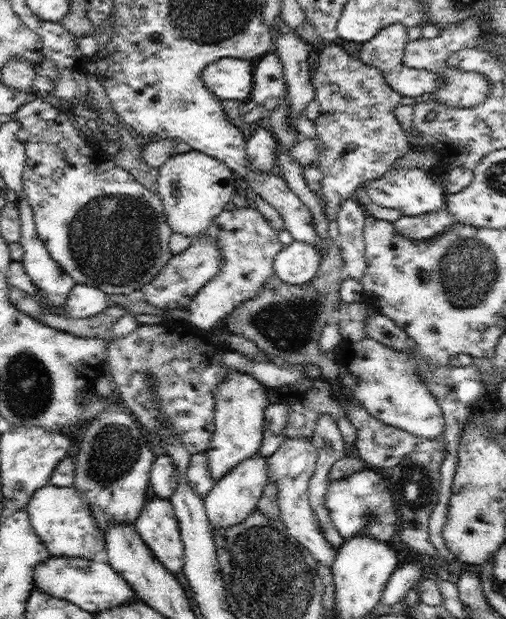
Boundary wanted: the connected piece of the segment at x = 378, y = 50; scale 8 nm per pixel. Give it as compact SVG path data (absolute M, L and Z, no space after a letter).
M397 22L389 24L381 29L371 40L361 44L360 55L358 56L365 64L375 66L380 71L382 81L389 84L403 96L416 98L421 94L434 94L445 86L444 78L435 72L429 72L424 68L411 68L403 64L404 50L407 42L408 28L405 24Z

